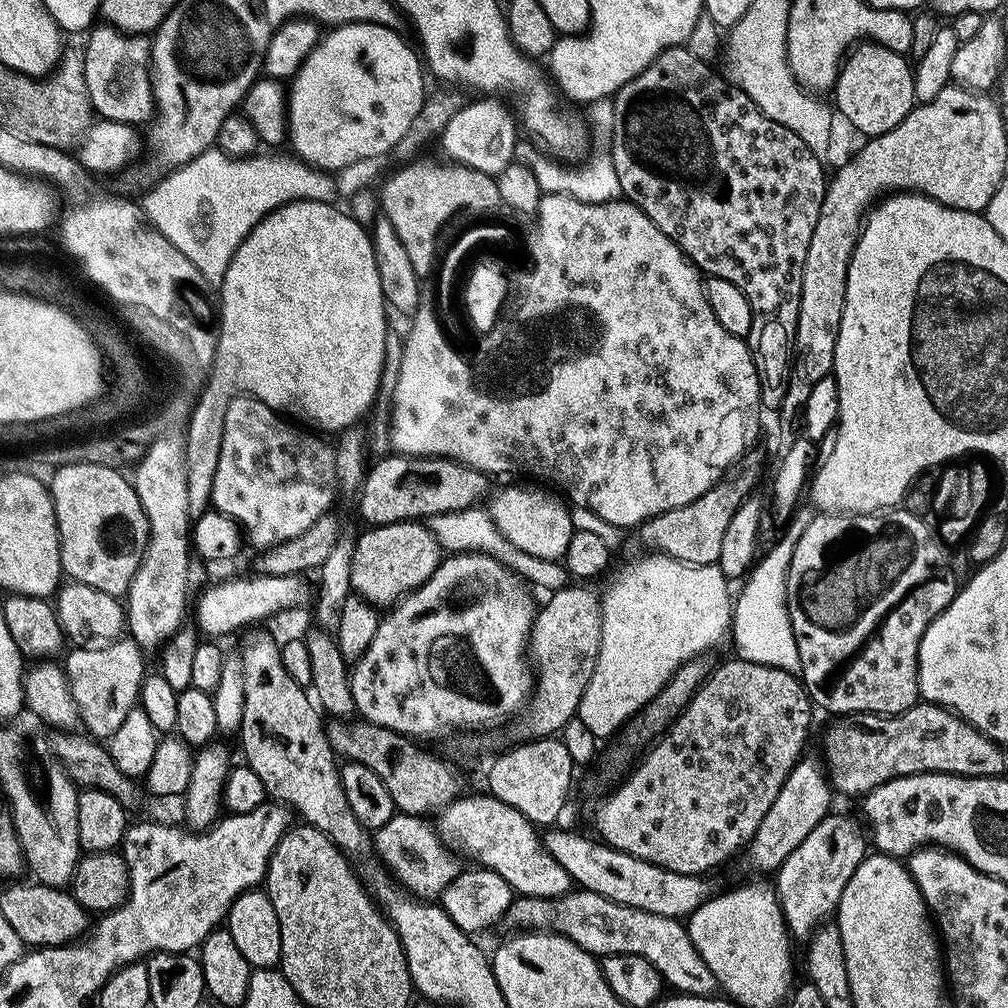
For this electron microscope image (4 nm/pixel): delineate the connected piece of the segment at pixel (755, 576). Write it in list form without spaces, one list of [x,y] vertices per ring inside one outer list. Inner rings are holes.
[[[806,504],[801,505],[793,514],[790,522],[770,551],[763,553],[752,566],[739,596],[733,603],[731,639],[734,638],[735,655],[744,661],[758,665],[774,666],[794,672],[799,669],[797,643],[794,642],[792,623],[789,620],[790,585],[788,568],[793,558],[795,546],[805,533],[806,526],[815,521],[815,509]]]

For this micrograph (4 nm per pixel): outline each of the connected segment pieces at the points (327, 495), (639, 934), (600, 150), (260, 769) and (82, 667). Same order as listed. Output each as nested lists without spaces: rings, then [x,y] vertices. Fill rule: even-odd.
[[[237,394],[231,397],[223,407],[225,426],[222,430],[221,453],[218,454],[217,469],[214,470],[211,503],[219,511],[235,518],[236,522],[240,523],[246,531],[247,539],[249,536],[250,539],[257,540],[260,544],[266,544],[265,546],[285,544],[287,540],[293,540],[296,536],[301,536],[306,530],[310,530],[310,526],[314,526],[314,522],[318,518],[327,516],[333,511],[332,503],[336,500],[336,456],[332,453],[330,445],[319,440],[316,436],[311,436],[311,434],[316,435],[311,431],[308,431],[309,433],[299,432],[298,429],[291,428],[291,426],[296,426],[289,423],[287,419],[282,418],[281,413],[277,409],[266,407],[261,400],[255,400],[253,396]]]
[[[573,890],[554,900],[520,896],[513,899],[508,908],[507,922],[512,930],[535,930],[565,936],[597,958],[618,954],[646,958],[646,962],[658,970],[669,989],[686,996],[715,997],[720,988],[718,978],[714,978],[714,970],[706,966],[702,954],[698,954],[687,927],[681,921],[662,918],[662,914],[646,914],[646,910],[634,910],[630,906],[610,902],[610,898],[602,898],[593,892]]]
[[[596,100],[590,104],[586,110],[586,118],[589,126],[590,124],[592,126],[592,132],[595,136],[594,144],[597,151],[589,158],[588,162],[574,168],[560,166],[558,164],[561,163],[552,160],[533,163],[531,170],[535,174],[535,181],[538,182],[541,193],[547,195],[562,193],[578,198],[579,201],[590,202],[591,204],[604,204],[607,201],[619,200],[623,192],[618,174],[615,173],[614,162],[610,151],[612,132],[616,127],[612,100]]]
[[[268,640],[254,641],[248,652],[248,660],[238,665],[238,671],[244,681],[244,709],[238,739],[244,747],[244,756],[248,759],[245,760],[247,767],[252,768],[254,774],[258,774],[265,793],[273,801],[287,806],[295,815],[297,812],[303,823],[311,824],[313,828],[327,834],[345,856],[355,858],[366,850],[368,852],[370,832],[354,818],[346,802],[337,765],[332,765],[334,753],[328,744],[325,721],[320,721],[321,713],[310,699],[309,693],[281,665],[279,649],[272,648]]]
[[[116,638],[101,643],[100,646],[101,648],[73,647],[73,652],[62,660],[62,667],[79,719],[88,727],[87,735],[92,738],[111,738],[118,726],[126,722],[126,714],[137,707],[146,669],[144,670],[144,660],[140,657],[141,645],[135,640]]]

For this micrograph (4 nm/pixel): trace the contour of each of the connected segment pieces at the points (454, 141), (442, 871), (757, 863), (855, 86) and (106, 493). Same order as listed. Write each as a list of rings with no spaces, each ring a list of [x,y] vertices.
[[[494,96],[476,98],[472,103],[465,103],[460,111],[450,118],[440,133],[442,150],[447,159],[491,176],[499,175],[506,166],[513,163],[518,124],[513,111],[498,100],[501,99]]]
[[[393,814],[386,826],[375,829],[372,848],[374,852],[380,852],[381,858],[385,860],[383,863],[409,893],[420,898],[436,898],[462,870],[462,860],[452,849],[445,848],[435,827],[426,821],[427,819],[418,816]]]
[[[801,757],[790,770],[782,790],[778,790],[778,798],[774,798],[774,806],[766,810],[754,838],[748,843],[746,855],[750,867],[761,868],[769,874],[775,873],[787,856],[812,832],[812,828],[831,811],[831,783],[821,761],[816,760]]]
[[[860,42],[847,53],[836,75],[834,108],[861,132],[861,137],[871,138],[894,130],[906,114],[910,114],[918,101],[914,94],[913,65],[903,52],[895,52],[881,44]]]
[[[94,463],[64,464],[57,467],[53,474],[48,485],[52,504],[55,506],[56,524],[59,526],[60,565],[63,573],[69,579],[104,593],[113,595],[125,593],[143,556],[145,543],[141,540],[141,530],[147,527],[147,520],[135,487],[129,479],[127,481],[121,475],[119,469]]]

